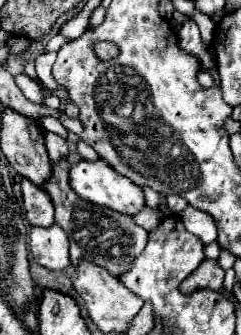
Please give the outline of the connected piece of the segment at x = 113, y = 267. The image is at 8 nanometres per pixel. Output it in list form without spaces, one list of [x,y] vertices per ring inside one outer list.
[[[61,158],[59,162],[53,162],[51,166],[51,176],[49,180],[43,182],[43,188],[51,196],[55,204],[55,222],[67,232],[71,248],[71,262],[77,264],[77,260],[85,258],[89,262],[95,262],[97,266],[107,268],[113,276],[121,276],[131,262],[143,252],[147,244],[147,230],[137,226],[131,216],[97,206],[93,202],[87,202],[79,198],[71,188],[69,188],[69,162],[67,158]]]

